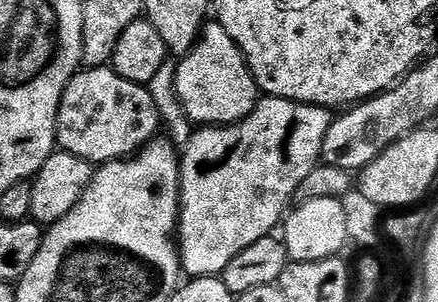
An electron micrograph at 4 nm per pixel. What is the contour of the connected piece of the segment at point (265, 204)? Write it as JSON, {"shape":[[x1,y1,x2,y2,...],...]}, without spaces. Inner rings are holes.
{"shape":[[270,97,260,98,255,104,255,108,248,113,246,119,240,123,233,123,225,127,203,127,187,143,187,152,184,150,181,155,181,170,179,173,179,225,177,228,177,246,179,249,179,262,184,276,191,279,210,279,212,277,222,276,223,270,241,253,244,249,249,249,256,241,268,238,271,231,284,222,289,208,292,206,291,198,294,200,299,194,301,181,313,173,313,169,320,166,321,156,323,154,323,142,325,133,329,133,331,128,332,112,325,107,314,107,308,103,294,103,288,99,273,99]]}

